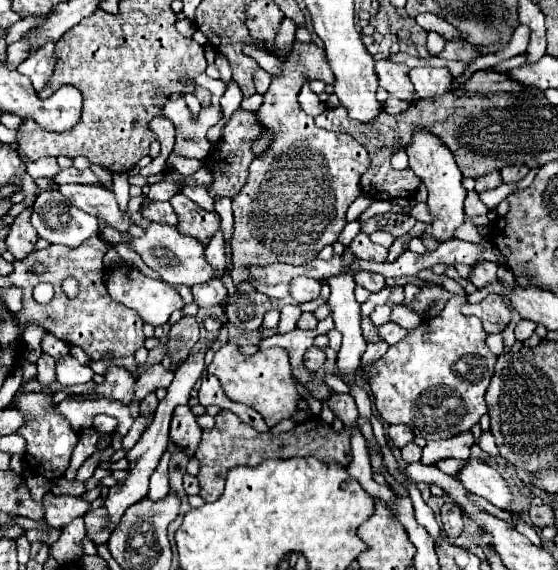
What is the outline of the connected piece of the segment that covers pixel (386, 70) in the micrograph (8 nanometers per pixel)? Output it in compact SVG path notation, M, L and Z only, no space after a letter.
M378 60L376 62L376 74L378 74L380 86L384 90L388 90L390 96L406 100L406 102L416 100L414 86L412 86L412 82L408 78L408 66L394 64L390 60Z

